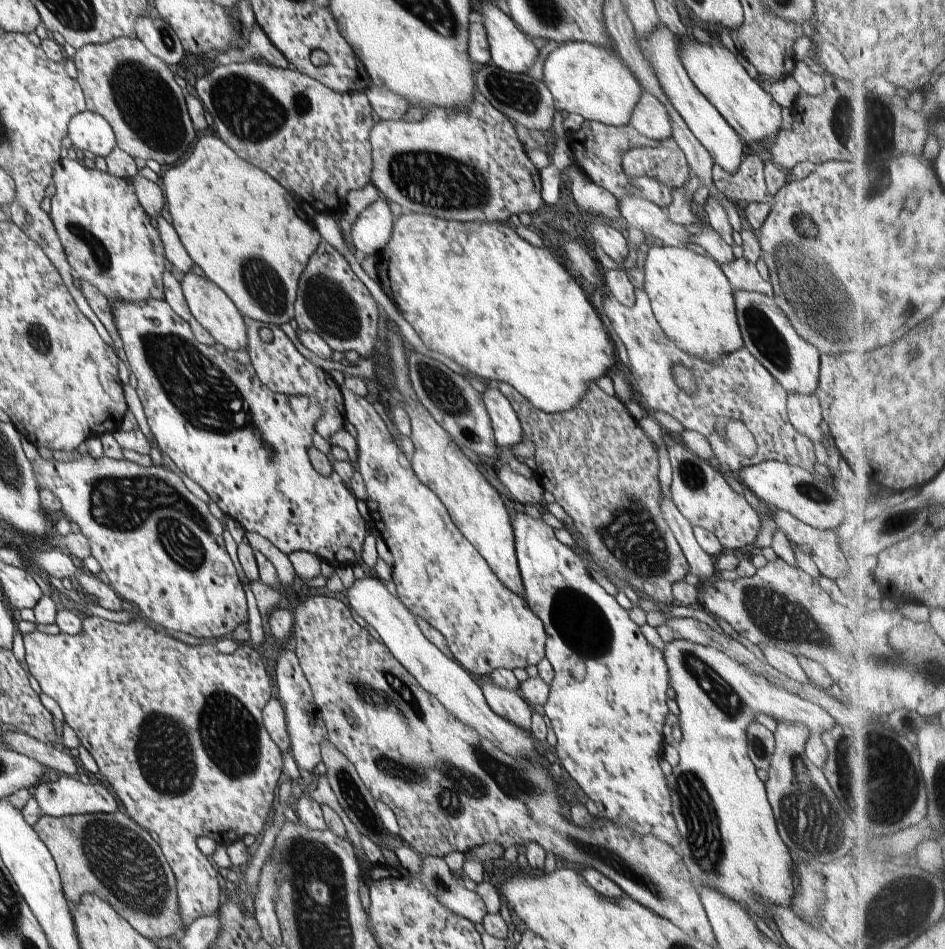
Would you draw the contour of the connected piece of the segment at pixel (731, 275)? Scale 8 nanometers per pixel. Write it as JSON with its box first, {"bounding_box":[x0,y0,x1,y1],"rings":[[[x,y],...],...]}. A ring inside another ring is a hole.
{"bounding_box":[721,258,774,298],"rings":[[[735,258],[731,263],[722,265],[721,269],[728,277],[734,291],[754,291],[774,298],[771,282],[764,280],[759,275],[756,265],[748,259]]]}

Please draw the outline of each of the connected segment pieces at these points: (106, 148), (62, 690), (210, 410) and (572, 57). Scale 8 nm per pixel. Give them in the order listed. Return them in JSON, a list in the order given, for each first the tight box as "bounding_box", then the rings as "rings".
[{"bounding_box":[67,110,117,158],"rings":[[[88,110],[69,120],[67,133],[79,153],[90,150],[96,156],[106,158],[117,146],[114,131],[106,118]]]},{"bounding_box":[23,615,284,932],"rings":[[[90,615],[83,620],[83,627],[75,635],[58,633],[56,635],[44,634],[37,630],[23,636],[25,645],[25,668],[36,678],[41,689],[52,697],[63,712],[63,719],[68,726],[75,730],[80,742],[94,757],[100,774],[106,778],[106,782],[114,788],[118,800],[126,808],[130,818],[133,818],[143,829],[158,834],[160,848],[173,870],[177,880],[177,903],[183,922],[184,932],[201,916],[218,916],[221,904],[218,901],[220,887],[217,873],[198,848],[197,838],[207,836],[213,838],[218,845],[227,847],[229,844],[242,839],[248,834],[260,834],[262,827],[268,820],[268,815],[274,810],[277,802],[278,780],[282,776],[284,766],[282,763],[282,751],[272,740],[268,730],[262,722],[262,710],[272,698],[272,682],[266,675],[266,668],[262,662],[262,656],[249,642],[241,642],[233,654],[223,654],[215,645],[198,644],[187,645],[183,641],[174,639],[170,635],[157,632],[145,625],[140,619],[132,619],[128,623],[116,623],[103,617]]]},{"bounding_box":[111,299,368,567],"rings":[[[150,299],[149,301],[114,301],[111,302],[111,311],[119,332],[120,345],[123,346],[132,372],[138,381],[137,394],[141,400],[147,424],[154,434],[157,446],[176,466],[199,484],[211,500],[216,502],[218,508],[227,516],[237,520],[246,531],[258,533],[277,546],[284,554],[294,551],[308,551],[328,562],[332,567],[343,565],[362,564],[361,554],[365,538],[368,534],[368,523],[362,519],[356,507],[355,494],[346,486],[345,482],[334,472],[325,477],[321,475],[309,459],[309,447],[312,446],[312,434],[315,432],[317,422],[323,417],[324,407],[314,397],[292,395],[286,396],[272,392],[251,370],[250,367],[241,367],[229,361],[224,353],[218,352],[215,347],[201,343],[193,333],[187,320],[178,316],[165,299]]]},{"bounding_box":[542,41,644,127],"rings":[[[568,41],[550,53],[543,65],[542,80],[552,93],[556,110],[575,112],[586,121],[598,121],[611,127],[629,124],[632,111],[644,92],[620,57],[584,41]]]}]

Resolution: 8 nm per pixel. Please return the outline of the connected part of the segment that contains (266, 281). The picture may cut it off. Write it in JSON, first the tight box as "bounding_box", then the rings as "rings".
{"bounding_box":[162,135,322,325],"rings":[[[211,135],[198,138],[192,154],[189,154],[184,162],[178,162],[164,172],[162,184],[164,184],[165,201],[172,216],[173,227],[186,252],[192,257],[195,264],[202,268],[206,277],[215,282],[232,299],[241,314],[244,317],[275,325],[289,323],[292,318],[295,318],[295,302],[300,275],[308,264],[309,258],[316,252],[322,238],[312,221],[298,209],[298,204],[293,200],[294,196],[267,172],[240,158],[220,137]]]}

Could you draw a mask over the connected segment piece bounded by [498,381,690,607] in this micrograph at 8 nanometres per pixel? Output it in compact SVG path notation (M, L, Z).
M500 381L498 383L498 388L500 392L507 398L510 402L511 407L514 409L516 416L518 416L523 428L523 440L530 440L534 442L535 453L534 462L536 462L536 470L534 471L534 477L538 478L539 483L542 485L543 490L548 490L554 495L555 501L562 506L565 510L568 518L572 520L574 526L577 528L577 534L581 545L588 549L590 552L590 558L596 562L596 566L600 570L604 570L608 576L616 576L620 580L624 580L630 586L633 586L638 592L658 600L659 604L666 604L672 606L673 592L672 585L678 581L684 580L686 574L690 572L688 561L684 556L683 550L676 540L672 529L668 526L666 519L663 517L662 509L660 508L661 503L661 489L660 481L658 481L658 470L660 465L658 464L658 453L656 453L656 444L644 430L640 427L638 422L630 416L625 404L616 396L609 396L606 392L602 391L596 383L592 383L589 386L589 391L585 394L585 397L581 399L579 403L570 411L562 411L561 413L547 413L543 410L537 409L532 406L531 402L528 402L527 398L524 398L518 390L516 390L512 385L507 382Z

